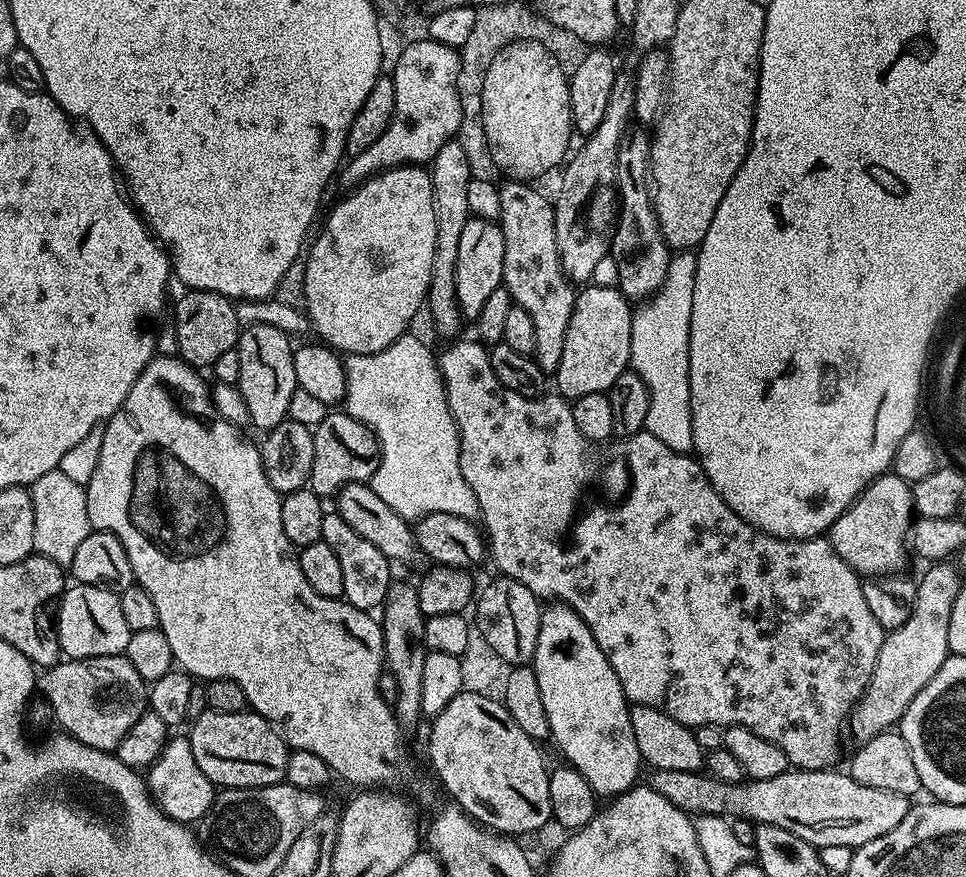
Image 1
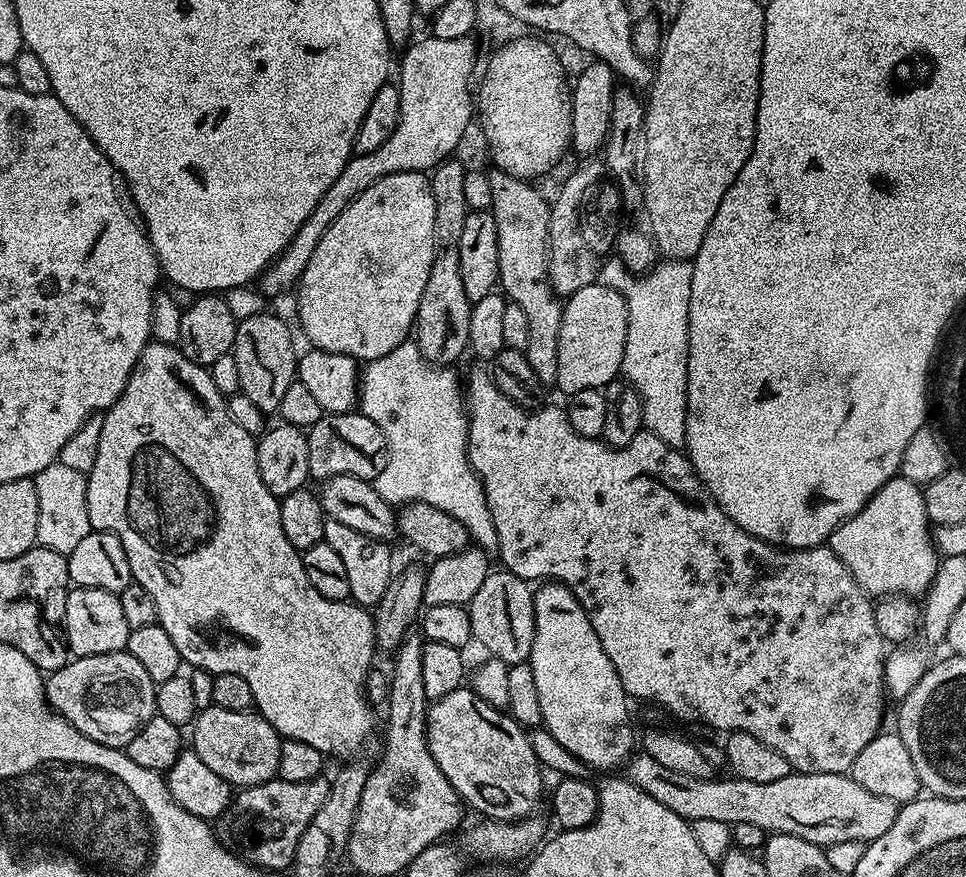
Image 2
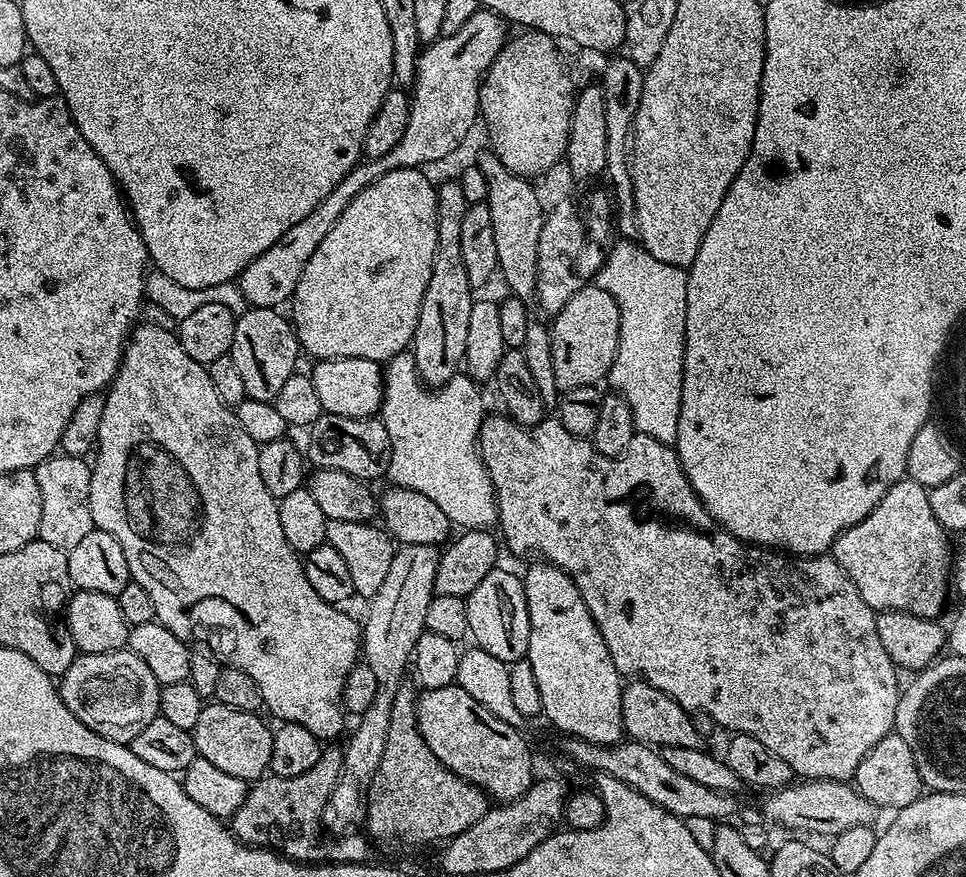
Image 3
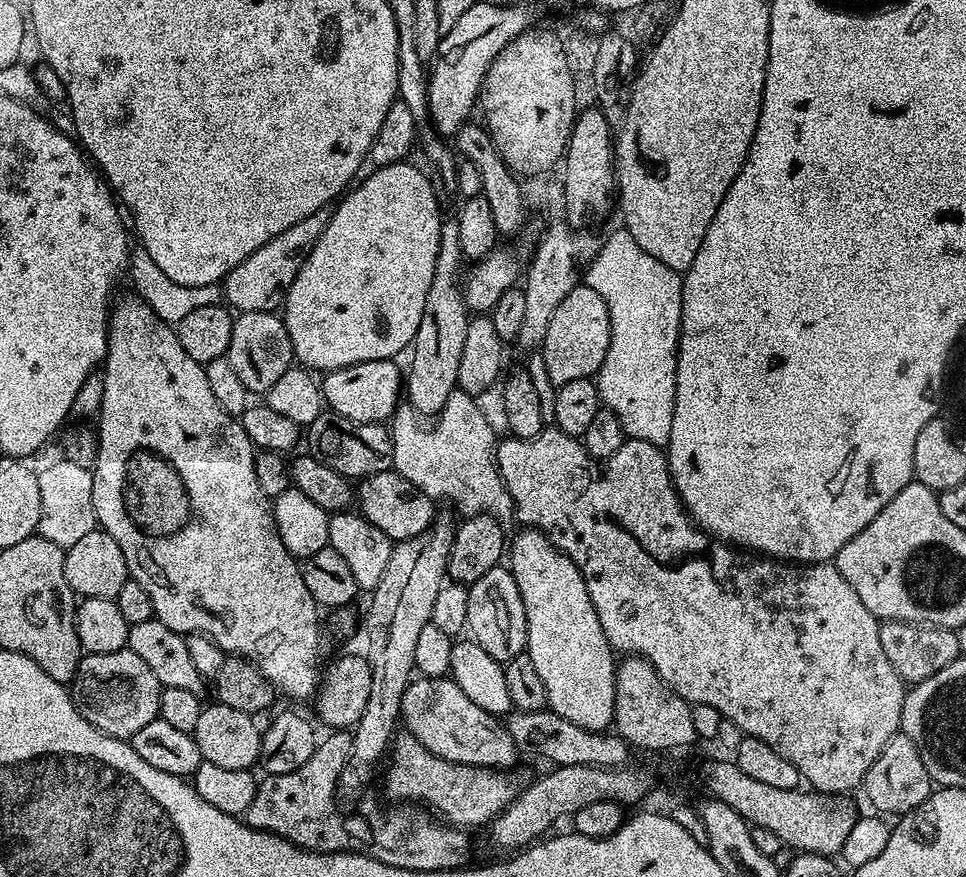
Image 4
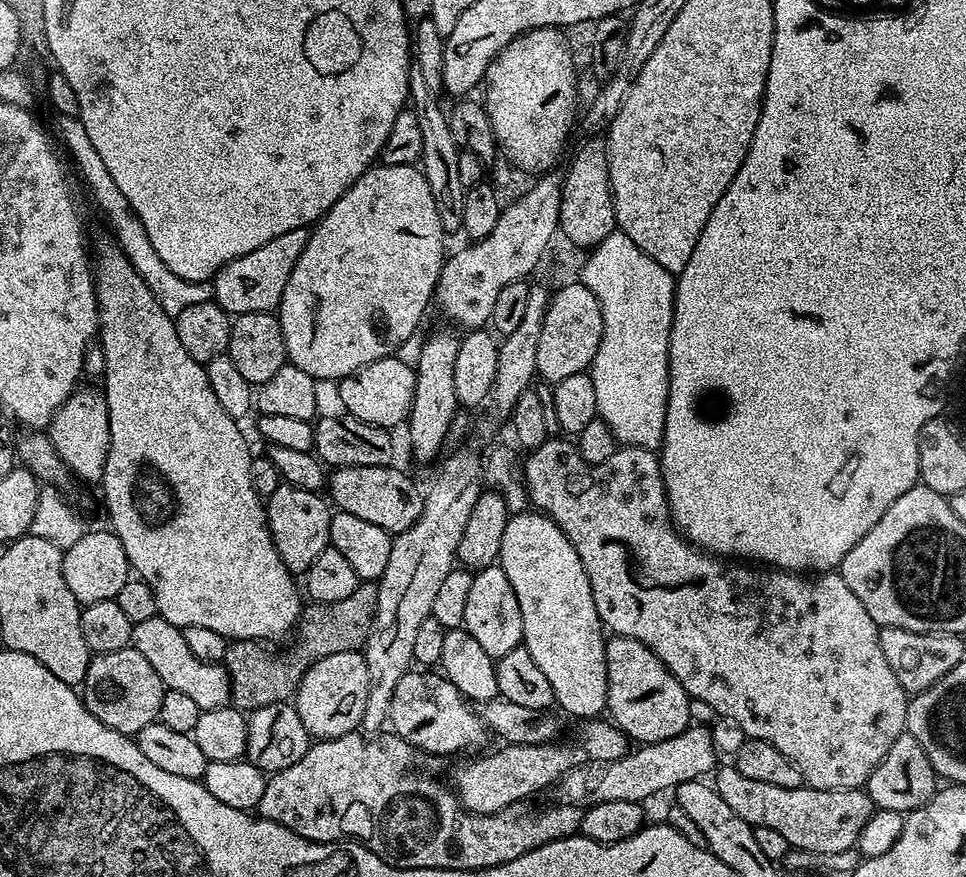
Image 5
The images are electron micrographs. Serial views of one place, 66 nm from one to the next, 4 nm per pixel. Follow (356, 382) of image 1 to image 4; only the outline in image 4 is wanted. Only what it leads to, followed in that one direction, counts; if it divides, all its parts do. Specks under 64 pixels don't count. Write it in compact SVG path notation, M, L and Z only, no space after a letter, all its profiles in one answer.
M461 390L450 394L446 406L431 421L421 416L411 406L396 409L390 421L394 458L392 468L406 482L414 482L433 501L449 500L456 504L461 517L487 514L501 521L511 521L514 516L508 487L500 479L496 467L496 449L492 440L492 424L480 409L481 401Z

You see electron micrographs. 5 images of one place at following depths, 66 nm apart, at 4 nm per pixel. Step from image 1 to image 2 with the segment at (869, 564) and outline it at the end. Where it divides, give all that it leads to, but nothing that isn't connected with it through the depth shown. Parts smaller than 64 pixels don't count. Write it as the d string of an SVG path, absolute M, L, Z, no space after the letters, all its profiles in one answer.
M899 474L875 492L858 514L843 520L832 531L826 544L838 554L861 590L872 598L894 594L923 597L934 582L934 574L942 559L934 543L921 485Z

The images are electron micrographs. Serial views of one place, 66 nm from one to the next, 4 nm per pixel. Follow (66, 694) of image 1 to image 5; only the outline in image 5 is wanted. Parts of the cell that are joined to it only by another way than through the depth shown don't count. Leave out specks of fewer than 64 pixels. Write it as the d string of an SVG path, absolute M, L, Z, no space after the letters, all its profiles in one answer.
M129 646L113 652L101 652L89 659L82 699L86 710L90 710L98 722L110 726L110 730L118 730L123 736L135 737L142 726L157 723L165 690L154 666Z

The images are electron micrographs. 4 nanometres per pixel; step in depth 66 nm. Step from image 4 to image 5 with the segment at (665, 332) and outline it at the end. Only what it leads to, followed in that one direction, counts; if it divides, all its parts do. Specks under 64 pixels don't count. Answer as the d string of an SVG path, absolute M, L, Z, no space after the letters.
M622 231L611 232L588 252L579 283L585 284L602 306L602 342L594 354L590 375L594 382L594 395L598 398L596 414L606 422L614 434L617 445L630 448L659 449L664 442L666 402L668 401L668 351L670 326L674 318L676 276L667 272L650 254L638 250Z

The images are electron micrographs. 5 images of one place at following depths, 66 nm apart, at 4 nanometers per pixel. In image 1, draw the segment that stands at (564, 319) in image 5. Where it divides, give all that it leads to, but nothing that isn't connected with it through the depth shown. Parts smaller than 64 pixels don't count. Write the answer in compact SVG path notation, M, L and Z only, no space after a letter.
M589 283L576 294L574 314L566 326L566 342L562 345L562 362L554 374L554 388L569 401L582 394L607 393L618 374L630 368L630 330L634 308L619 287Z

